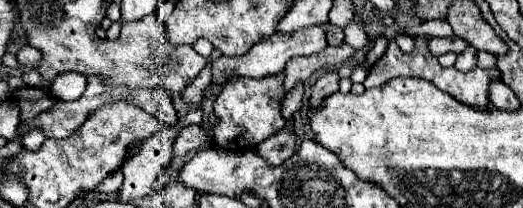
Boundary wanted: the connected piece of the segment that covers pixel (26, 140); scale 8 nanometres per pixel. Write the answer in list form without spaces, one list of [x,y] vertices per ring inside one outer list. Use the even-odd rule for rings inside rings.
[[[35,129],[22,137],[22,144],[29,150],[38,150],[45,139],[42,129]]]

